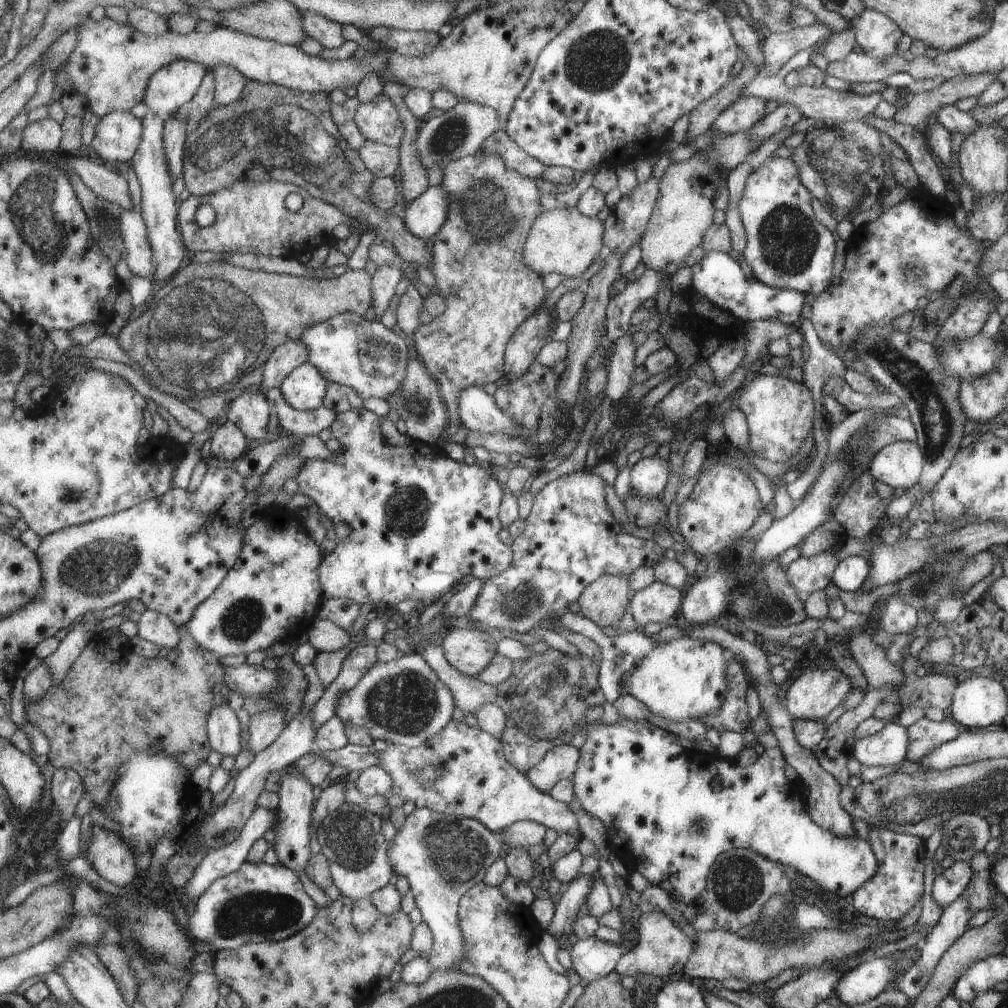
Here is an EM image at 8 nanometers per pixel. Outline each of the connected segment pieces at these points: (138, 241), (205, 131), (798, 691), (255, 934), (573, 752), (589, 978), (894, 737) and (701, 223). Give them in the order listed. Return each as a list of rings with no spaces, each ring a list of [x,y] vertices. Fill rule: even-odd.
[[[125,209],[121,219],[123,220],[124,238],[130,249],[127,264],[134,274],[152,280],[155,273],[155,262],[141,213]]]
[[[247,79],[243,93],[233,103],[214,105],[209,109],[203,121],[193,131],[187,133],[182,176],[185,187],[192,195],[209,195],[238,182],[252,183],[267,180],[282,181],[305,188],[312,196],[339,207],[348,216],[356,219],[359,224],[363,224],[362,229],[352,229],[349,238],[340,240],[336,250],[342,254],[349,257],[354,253],[363,232],[374,227],[377,241],[392,246],[404,263],[415,262],[433,272],[434,262],[432,253],[428,250],[429,243],[408,232],[400,213],[385,212],[373,203],[369,195],[369,186],[376,176],[367,169],[359,151],[351,147],[332,120],[330,103],[328,93],[299,91]]]
[[[838,668],[814,669],[793,680],[784,705],[794,719],[822,721],[851,688],[848,676]]]
[[[249,864],[213,880],[197,898],[197,910],[184,916],[197,940],[208,942],[212,953],[235,949],[244,943],[283,941],[303,928],[320,908],[308,896],[300,876],[282,865]]]
[[[560,743],[526,775],[541,791],[548,792],[560,781],[571,778],[578,768],[580,755],[579,749],[571,743]]]
[[[634,927],[628,934],[627,942],[614,944],[592,936],[567,947],[571,953],[573,968],[589,983],[614,971],[620,957],[634,946],[639,946],[642,940],[643,933]]]
[[[886,723],[878,732],[858,739],[853,756],[866,766],[894,766],[905,759],[908,745],[908,729],[900,723]]]
[[[781,104],[772,113],[762,117],[760,122],[752,125],[752,130],[742,129],[731,135],[721,135],[714,131],[715,150],[696,152],[688,160],[669,166],[661,176],[660,196],[640,242],[641,261],[647,268],[658,272],[666,271],[672,275],[682,268],[688,253],[701,246],[704,233],[714,223],[712,216],[715,208],[712,200],[718,186],[726,183],[730,172],[758,149],[763,141],[786,126],[794,126],[802,118],[803,114],[794,105]],[[750,132],[754,134],[749,136]]]

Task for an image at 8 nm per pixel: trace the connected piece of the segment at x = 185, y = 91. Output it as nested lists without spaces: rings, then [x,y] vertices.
[[[178,59],[170,64],[161,66],[155,73],[152,73],[150,84],[147,86],[143,100],[150,109],[165,121],[180,108],[186,108],[186,103],[198,92],[199,86],[207,74],[208,68],[204,65],[188,59]]]

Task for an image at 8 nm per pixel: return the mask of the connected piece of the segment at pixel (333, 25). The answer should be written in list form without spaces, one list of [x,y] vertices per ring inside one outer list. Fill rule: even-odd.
[[[300,11],[301,25],[306,36],[312,36],[323,43],[323,48],[335,49],[344,44],[343,25],[322,16],[320,13]]]

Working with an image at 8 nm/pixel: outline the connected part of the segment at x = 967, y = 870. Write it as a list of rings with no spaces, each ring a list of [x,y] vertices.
[[[954,861],[952,866],[944,869],[940,876],[935,878],[933,898],[941,908],[946,908],[964,892],[970,882],[973,872],[968,861]]]

